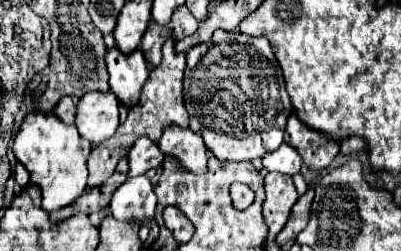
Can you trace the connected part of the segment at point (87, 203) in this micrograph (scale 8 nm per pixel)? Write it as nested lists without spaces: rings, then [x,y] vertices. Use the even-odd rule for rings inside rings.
[[[87,188],[83,192],[83,196],[79,196],[75,202],[71,202],[67,208],[59,208],[55,212],[49,214],[51,222],[61,222],[73,214],[79,214],[79,212],[85,212],[85,214],[91,214],[91,212],[99,212],[103,208],[107,208],[111,200],[111,192],[103,192],[101,188]]]

